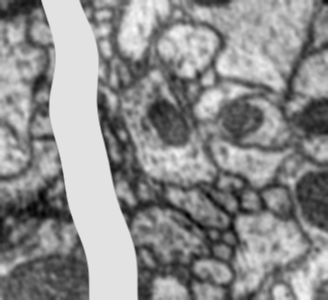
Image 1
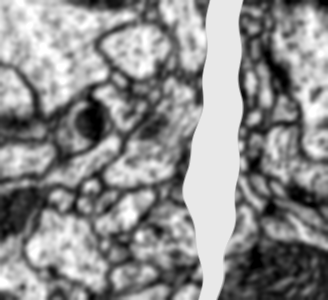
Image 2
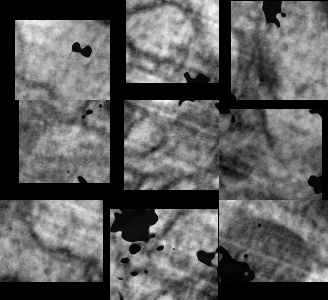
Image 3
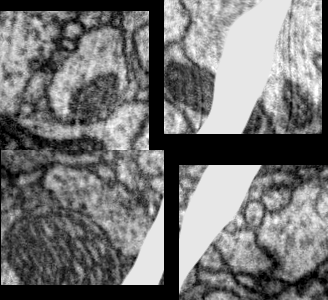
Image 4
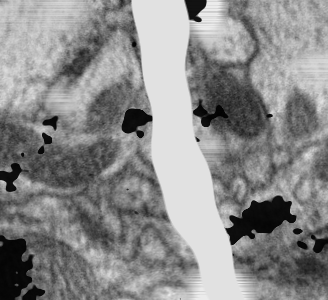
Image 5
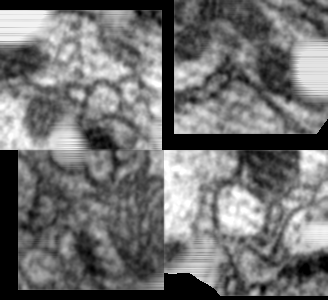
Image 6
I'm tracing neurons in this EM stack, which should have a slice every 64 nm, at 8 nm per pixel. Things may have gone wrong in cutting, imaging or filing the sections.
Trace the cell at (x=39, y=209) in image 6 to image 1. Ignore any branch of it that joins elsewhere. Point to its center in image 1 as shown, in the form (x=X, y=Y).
(x=221, y=250)

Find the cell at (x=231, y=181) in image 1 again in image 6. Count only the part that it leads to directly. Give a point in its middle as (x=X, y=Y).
(x=129, y=88)

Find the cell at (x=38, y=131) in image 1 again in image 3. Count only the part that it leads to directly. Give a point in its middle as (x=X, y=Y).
(x=249, y=116)

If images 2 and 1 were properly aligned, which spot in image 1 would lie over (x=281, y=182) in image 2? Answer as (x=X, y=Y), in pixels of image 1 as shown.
(x=48, y=190)

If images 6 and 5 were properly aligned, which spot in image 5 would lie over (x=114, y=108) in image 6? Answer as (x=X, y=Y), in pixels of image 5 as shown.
(x=246, y=164)

